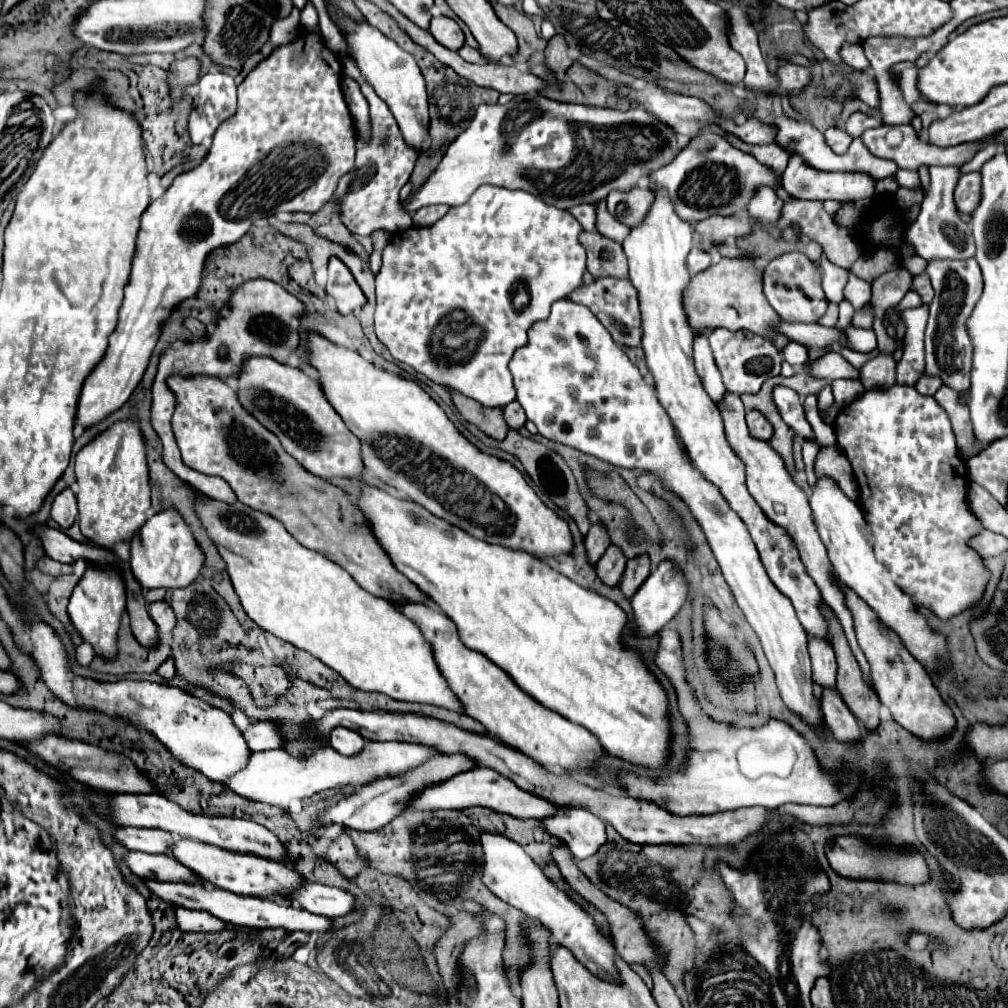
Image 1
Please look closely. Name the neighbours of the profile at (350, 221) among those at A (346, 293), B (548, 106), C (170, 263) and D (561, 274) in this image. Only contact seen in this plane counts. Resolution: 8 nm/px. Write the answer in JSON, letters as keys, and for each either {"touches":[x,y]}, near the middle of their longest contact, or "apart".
{"A":"apart","B":{"touches":[405,209]},"C":{"touches":[349,169]},"D":{"touches":[402,230]}}

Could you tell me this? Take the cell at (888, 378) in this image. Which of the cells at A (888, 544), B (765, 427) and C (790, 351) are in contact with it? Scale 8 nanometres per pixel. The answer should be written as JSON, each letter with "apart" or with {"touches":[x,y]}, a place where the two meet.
{"A":{"touches":[880,388]},"B":"apart","C":"apart"}

